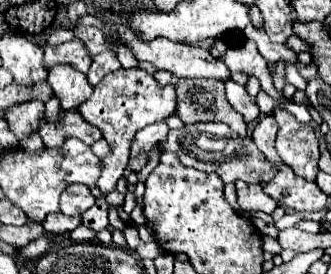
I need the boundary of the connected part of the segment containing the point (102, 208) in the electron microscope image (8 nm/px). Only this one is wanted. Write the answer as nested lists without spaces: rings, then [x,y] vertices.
[[[97,199],[97,203],[81,215],[83,225],[89,227],[95,235],[97,235],[99,231],[107,229],[107,225],[109,225],[109,221],[107,221],[107,209],[109,209],[109,205],[107,205],[105,201]]]

